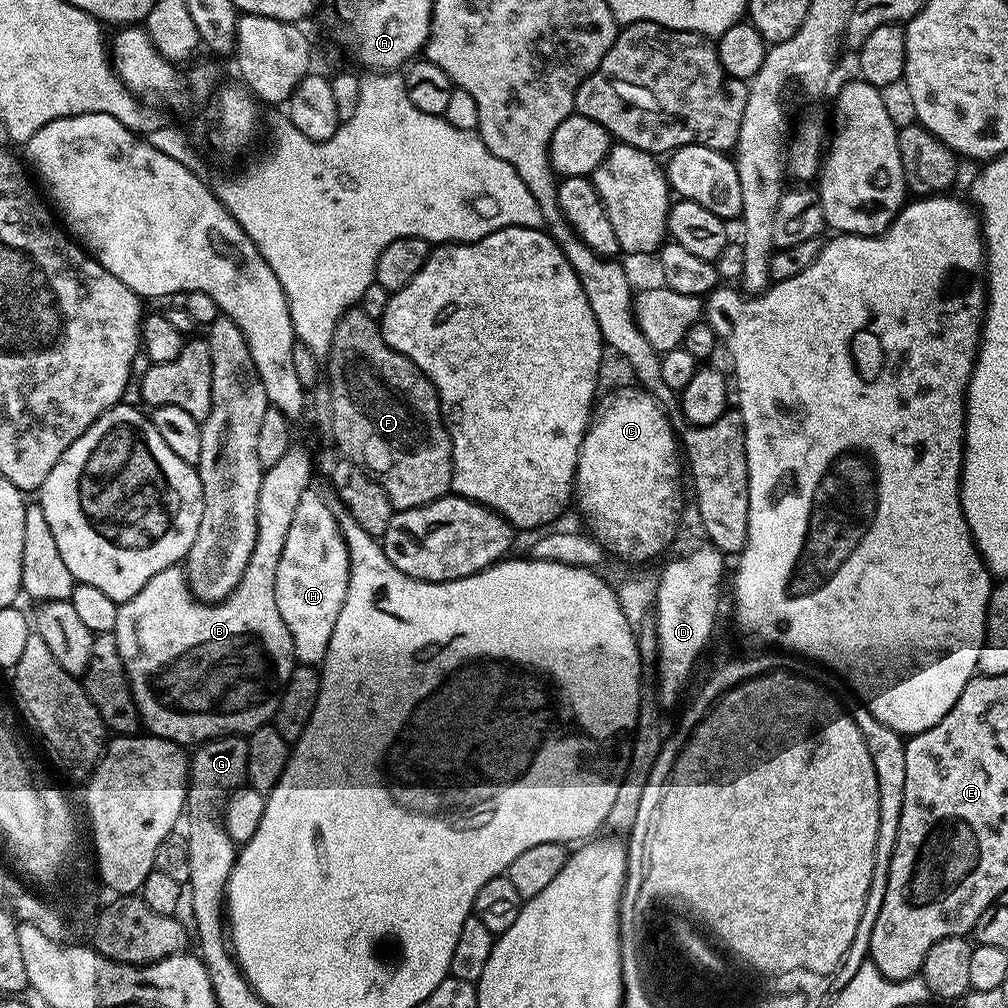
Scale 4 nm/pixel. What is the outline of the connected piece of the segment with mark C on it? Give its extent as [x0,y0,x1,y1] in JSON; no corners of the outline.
[574,386,682,566]

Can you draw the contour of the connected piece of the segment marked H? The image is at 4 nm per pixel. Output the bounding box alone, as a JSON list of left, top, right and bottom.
[274,490,350,665]

